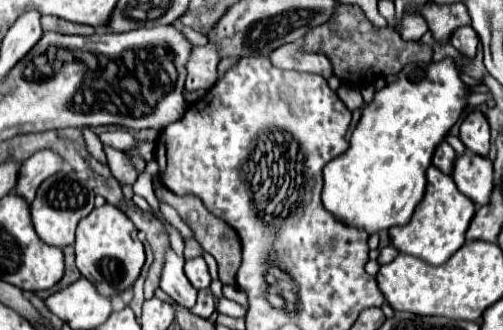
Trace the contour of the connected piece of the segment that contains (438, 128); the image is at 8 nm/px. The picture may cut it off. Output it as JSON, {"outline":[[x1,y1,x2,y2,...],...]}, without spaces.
{"outline":[[453,59,431,61,431,63,409,63,405,71,397,73,397,79,375,93,375,99,363,107,361,119,351,135,351,147,325,165,323,177,323,205,337,219,347,225,361,227,367,233,377,233,393,225,405,225,415,205,425,193,425,171,431,165,435,147,447,137,449,129,457,123,461,113,467,109,469,87,461,81,461,67]]}

